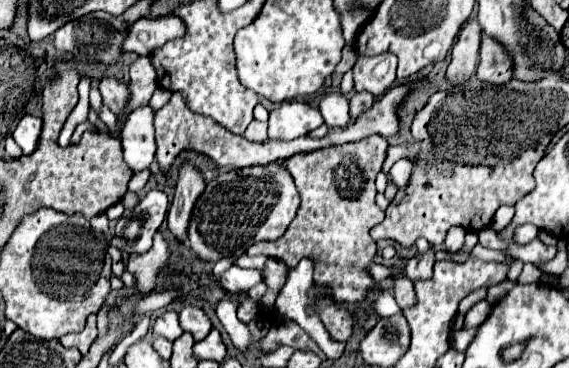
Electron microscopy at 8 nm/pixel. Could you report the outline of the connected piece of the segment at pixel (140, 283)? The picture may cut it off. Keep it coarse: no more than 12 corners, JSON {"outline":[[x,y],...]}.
{"outline":[[157,231],[143,256],[131,256],[135,296],[151,294],[171,248]]}

